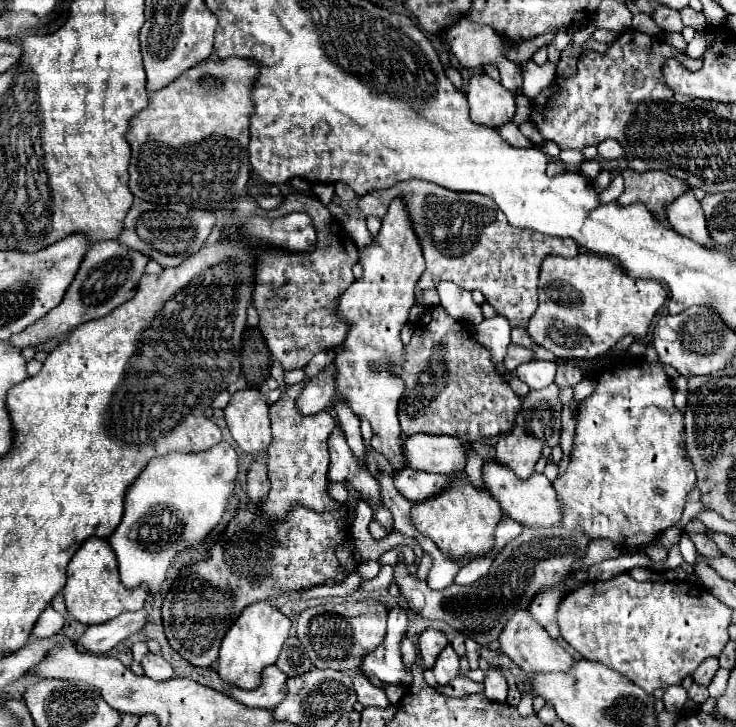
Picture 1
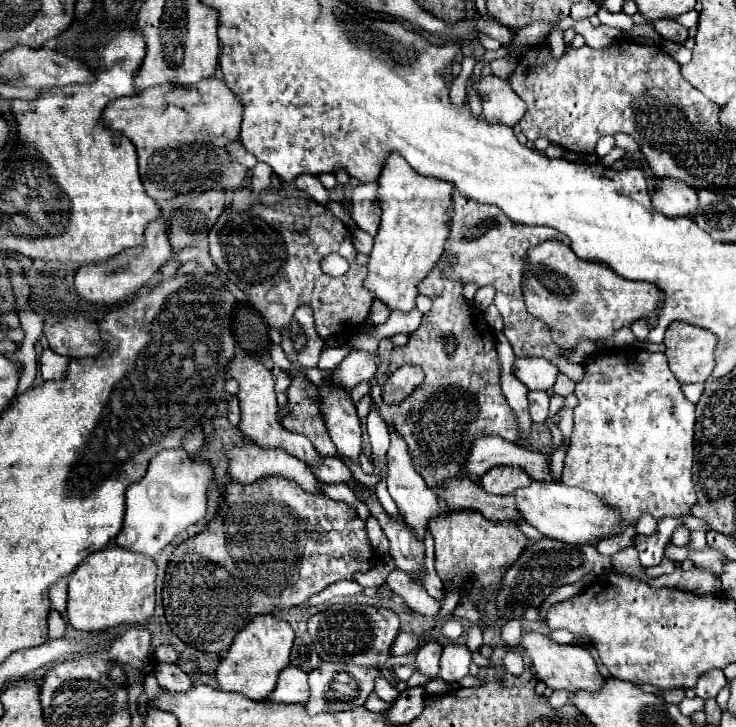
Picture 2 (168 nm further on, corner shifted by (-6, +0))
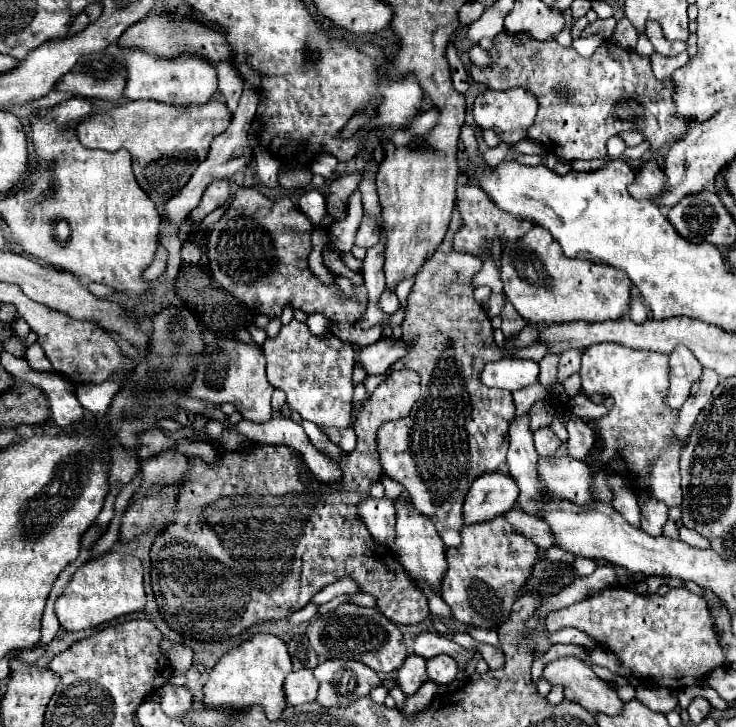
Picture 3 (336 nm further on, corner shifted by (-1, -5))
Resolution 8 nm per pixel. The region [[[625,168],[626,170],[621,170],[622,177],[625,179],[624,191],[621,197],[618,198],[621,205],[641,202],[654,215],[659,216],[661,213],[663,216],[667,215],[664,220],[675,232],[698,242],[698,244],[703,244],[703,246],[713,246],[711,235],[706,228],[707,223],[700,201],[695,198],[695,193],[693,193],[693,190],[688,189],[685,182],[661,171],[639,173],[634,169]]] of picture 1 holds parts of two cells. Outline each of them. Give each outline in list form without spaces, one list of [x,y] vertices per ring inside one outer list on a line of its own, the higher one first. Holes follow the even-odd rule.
[[[625,167],[621,170],[625,179],[624,191],[618,202],[628,205],[632,202],[641,202],[651,213],[659,216],[675,198],[688,190],[685,182],[673,178],[670,174],[661,171],[636,172]]]
[[[688,189],[675,198],[667,205],[662,214],[667,215],[664,220],[675,232],[698,244],[703,244],[703,246],[713,246],[711,235],[706,228],[704,212],[700,201],[695,198],[693,190]]]

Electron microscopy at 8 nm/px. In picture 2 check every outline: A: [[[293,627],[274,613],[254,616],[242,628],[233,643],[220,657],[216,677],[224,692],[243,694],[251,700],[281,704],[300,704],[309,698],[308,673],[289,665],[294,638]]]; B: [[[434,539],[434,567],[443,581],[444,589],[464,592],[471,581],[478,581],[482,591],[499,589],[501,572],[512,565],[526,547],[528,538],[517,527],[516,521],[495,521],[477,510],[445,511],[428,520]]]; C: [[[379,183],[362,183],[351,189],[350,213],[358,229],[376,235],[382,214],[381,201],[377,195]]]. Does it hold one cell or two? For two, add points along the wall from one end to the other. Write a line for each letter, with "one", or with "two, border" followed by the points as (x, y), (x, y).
A: two, border (288, 665), (277, 675), (274, 687), (266, 699)
B: one
C: one

